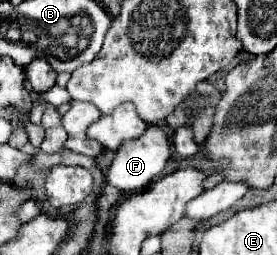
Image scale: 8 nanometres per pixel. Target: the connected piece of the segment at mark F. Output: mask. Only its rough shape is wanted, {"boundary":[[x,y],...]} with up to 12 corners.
{"boundary":[[151,125],[119,147],[107,183],[145,189],[171,157],[165,129]]}

